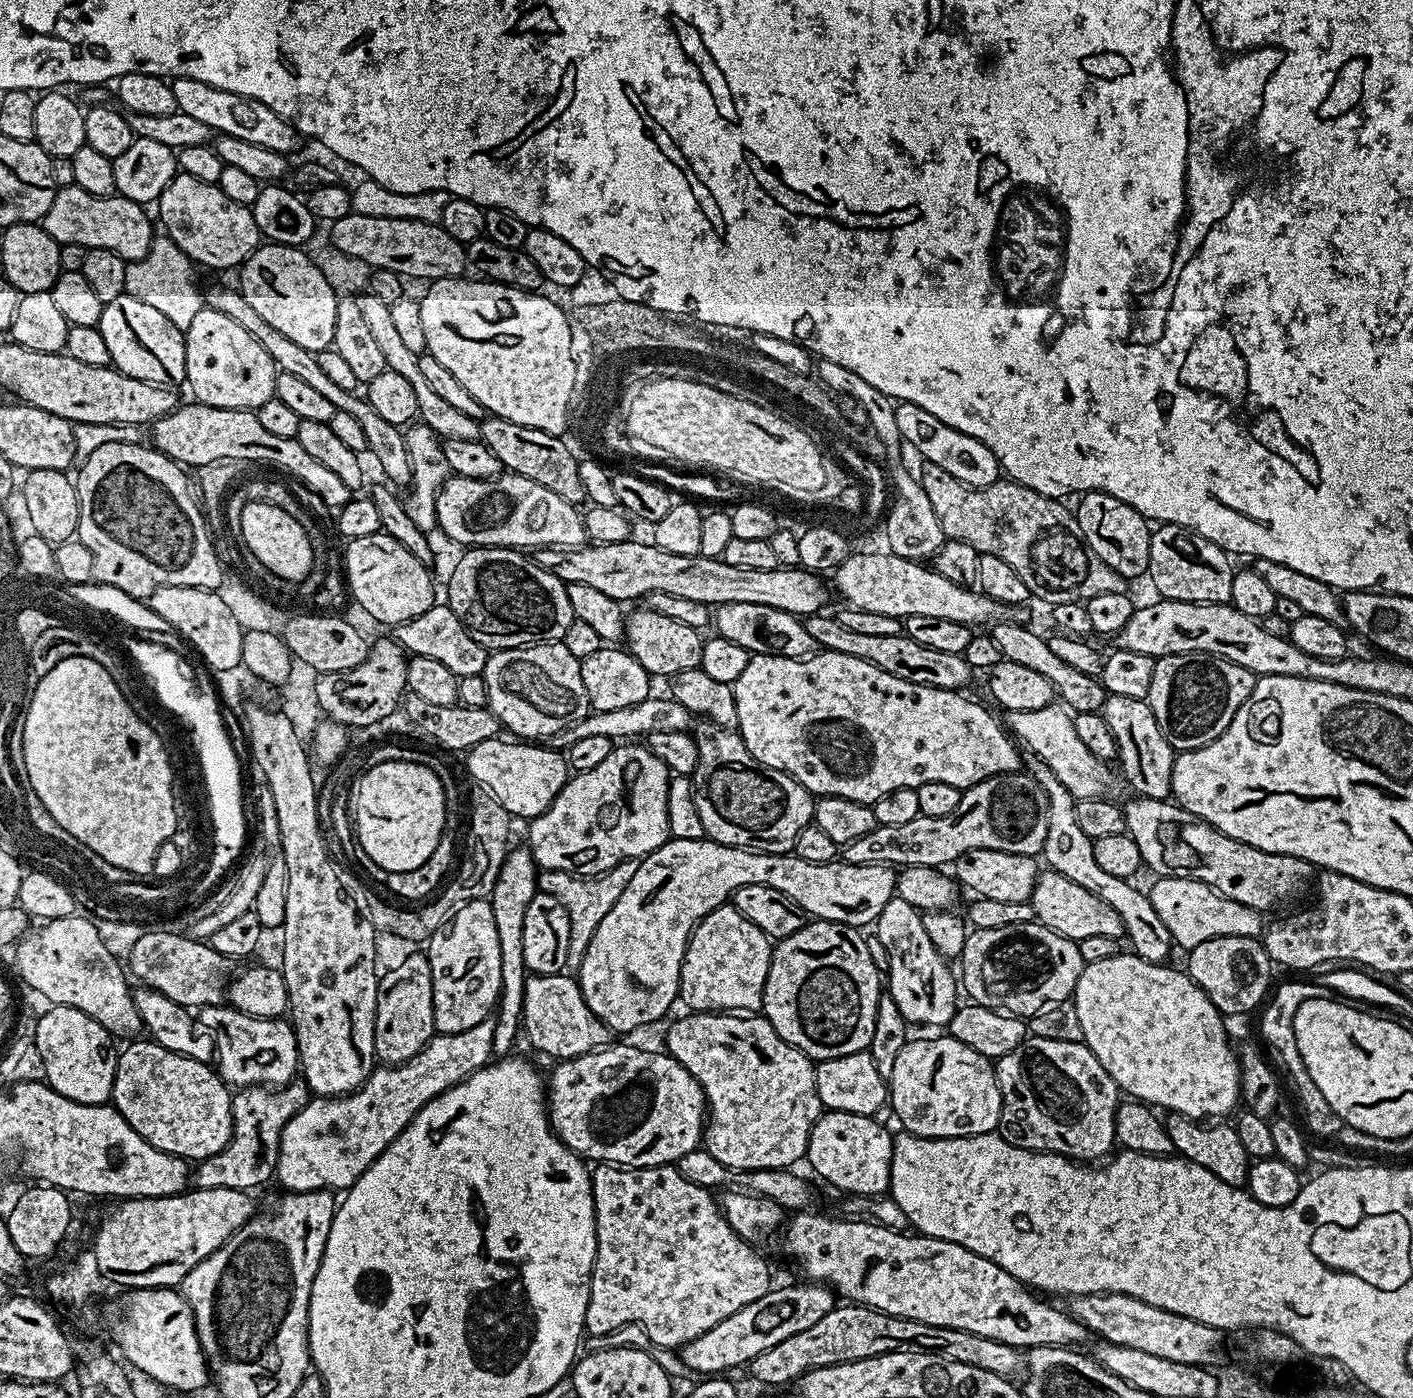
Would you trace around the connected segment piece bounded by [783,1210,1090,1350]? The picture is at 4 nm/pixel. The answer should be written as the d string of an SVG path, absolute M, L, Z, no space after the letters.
M800 1210L795 1213L796 1216L787 1221L784 1232L784 1248L790 1255L796 1259L796 1264L805 1272L807 1279L812 1282L823 1282L831 1286L845 1301L854 1304L867 1304L870 1308L876 1308L880 1312L885 1312L891 1316L901 1316L902 1318L910 1318L918 1322L926 1322L930 1326L946 1326L947 1328L957 1328L958 1330L966 1330L970 1334L982 1334L986 1338L994 1338L998 1342L1006 1342L1010 1346L1021 1350L1029 1348L1051 1348L1053 1346L1080 1346L1084 1339L1090 1336L1088 1328L1082 1322L1078 1322L1072 1317L1072 1313L1063 1307L1055 1308L1052 1304L1047 1304L1044 1300L1039 1300L1037 1293L1028 1285L1020 1283L1010 1274L1006 1274L1006 1270L1002 1270L1002 1266L998 1266L994 1262L990 1262L990 1258L982 1258L978 1254L974 1254L970 1250L966 1250L966 1246L958 1246L954 1242L946 1242L939 1240L933 1236L921 1236L919 1234L911 1234L912 1236L904 1236L903 1231L894 1228L885 1228L883 1224L869 1222L864 1220L835 1220L832 1216L823 1216L820 1212L812 1212L813 1210Z

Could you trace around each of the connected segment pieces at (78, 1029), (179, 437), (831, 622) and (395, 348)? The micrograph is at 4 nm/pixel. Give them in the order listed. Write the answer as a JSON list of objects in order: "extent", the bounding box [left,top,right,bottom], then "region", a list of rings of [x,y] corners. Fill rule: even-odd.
[{"extent":[34,1004,118,1104],"region":[[[54,1004],[47,1009],[49,1012],[41,1011],[37,1028],[34,1033],[38,1051],[42,1054],[45,1066],[45,1081],[58,1094],[70,1098],[74,1102],[83,1104],[107,1104],[112,1099],[112,1087],[116,1077],[116,1057],[118,1048],[115,1048],[114,1037],[111,1032],[106,1031],[90,1014],[82,1014],[74,1006],[65,1004]]]},{"extent":[150,402,353,510],"region":[[[199,402],[191,403],[181,403],[175,410],[167,412],[165,416],[158,418],[150,426],[153,440],[151,440],[151,443],[156,451],[164,452],[177,464],[181,466],[189,466],[188,464],[199,466],[206,462],[218,462],[218,458],[242,458],[243,460],[249,460],[253,466],[269,464],[272,468],[281,468],[282,471],[297,476],[326,507],[332,508],[331,510],[339,510],[347,500],[353,499],[353,489],[348,488],[346,482],[340,481],[331,470],[326,470],[326,466],[322,466],[322,462],[310,458],[310,454],[306,454],[306,450],[302,450],[302,446],[296,439],[278,438],[275,434],[269,434],[263,428],[262,422],[258,422],[255,411],[242,408],[219,408],[218,406],[209,406],[209,404]]]},{"extent":[803,614,974,692],"region":[[[828,614],[803,617],[806,634],[810,634],[810,638],[814,638],[821,649],[862,658],[886,670],[886,674],[894,674],[894,678],[903,678],[905,682],[914,682],[918,686],[934,686],[951,692],[967,689],[967,684],[974,676],[974,669],[962,654],[946,654],[943,650],[930,650],[930,646],[922,646],[922,642],[914,642],[914,638],[903,634],[898,636],[857,634],[855,630],[846,630],[846,626],[842,626],[842,622],[838,622],[835,615],[824,615]]]},{"extent":[359,294,480,440],"region":[[[364,294],[359,297],[360,309],[366,317],[366,326],[370,330],[370,335],[374,338],[374,343],[382,349],[382,358],[387,371],[394,374],[402,374],[406,382],[414,389],[414,398],[418,398],[418,420],[419,423],[430,426],[434,434],[445,440],[478,440],[480,439],[480,421],[470,418],[470,414],[462,414],[462,410],[449,406],[429,384],[426,377],[422,374],[420,356],[414,350],[405,346],[397,328],[393,325],[392,315],[390,314],[390,304],[382,302],[382,298],[371,294]]]}]

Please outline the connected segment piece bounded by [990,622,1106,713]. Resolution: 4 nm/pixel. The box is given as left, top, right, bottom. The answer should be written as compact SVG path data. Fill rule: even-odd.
M1001 622L991 625L990 635L994 642L998 642L1001 657L1010 662L1019 662L1020 665L1027 666L1030 670L1035 670L1037 674L1042 674L1042 678L1046 678L1052 684L1053 693L1073 713L1100 712L1104 707L1106 693L1099 679L1081 674L1078 670L1073 670L1071 666L1066 666L1066 662L1061 662L1055 654L1050 654L1047 639L1043 635L1040 637L1034 629L1028 627L1027 623L1010 624Z

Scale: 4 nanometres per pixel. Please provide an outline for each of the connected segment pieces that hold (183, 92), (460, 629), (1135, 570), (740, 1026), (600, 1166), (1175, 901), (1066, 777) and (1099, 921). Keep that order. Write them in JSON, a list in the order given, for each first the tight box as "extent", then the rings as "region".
[{"extent":[171,76,302,154],"region":[[[185,76],[175,77],[171,85],[178,111],[190,114],[190,118],[198,118],[198,122],[206,122],[213,133],[242,138],[242,142],[255,142],[258,146],[266,146],[266,150],[278,150],[285,154],[292,154],[302,143],[294,125],[274,114],[274,110],[270,110],[270,106],[260,100],[234,94],[230,90],[222,90],[218,86],[210,86],[206,82]]]},{"extent":[394,602,490,678],"region":[[[444,602],[433,604],[430,610],[426,610],[426,614],[418,614],[418,618],[395,625],[394,639],[404,647],[405,653],[434,658],[434,662],[442,662],[442,666],[446,666],[446,670],[458,678],[481,675],[490,655],[489,649],[483,648],[464,629],[464,624],[456,617],[454,610]]]},{"extent":[1074,492,1153,582],"region":[[[1085,492],[1079,500],[1080,505],[1074,508],[1076,521],[1090,550],[1094,550],[1094,554],[1098,554],[1098,558],[1102,558],[1110,570],[1125,580],[1132,582],[1135,576],[1143,577],[1150,566],[1150,538],[1153,534],[1146,517],[1134,510],[1134,506],[1105,492]]]},{"extent":[666,1012,822,1172],"region":[[[692,1012],[668,1028],[666,1051],[704,1087],[710,1107],[706,1147],[736,1172],[791,1169],[808,1155],[812,1128],[822,1115],[816,1064],[787,1044],[760,1014]]]},{"extent":[584,1162,774,1350],"region":[[[603,1162],[597,1163],[591,1169],[592,1197],[596,1203],[596,1261],[592,1267],[592,1281],[590,1282],[590,1298],[584,1319],[587,1335],[608,1336],[627,1324],[641,1324],[644,1332],[660,1348],[674,1348],[680,1350],[684,1344],[699,1335],[706,1334],[723,1319],[730,1318],[750,1302],[755,1302],[773,1287],[774,1281],[768,1273],[768,1264],[751,1248],[749,1241],[742,1238],[732,1229],[732,1223],[726,1219],[718,1203],[717,1197],[709,1189],[694,1186],[674,1166],[663,1168],[625,1168],[623,1166],[609,1166]]]},{"extent":[1150,876,1262,950],"region":[[[1162,876],[1150,888],[1152,905],[1158,910],[1158,918],[1166,922],[1166,930],[1170,930],[1173,941],[1184,950],[1198,946],[1198,942],[1206,942],[1219,936],[1254,936],[1262,932],[1261,913],[1250,906],[1242,906],[1242,902],[1234,902],[1208,884],[1190,878]]]},{"extent":[1006,702,1114,801],"region":[[[1053,702],[1040,710],[1009,712],[1006,724],[1021,743],[1025,742],[1033,755],[1046,762],[1046,766],[1077,801],[1109,795],[1114,782],[1113,767],[1107,761],[1095,758],[1083,745],[1074,729],[1072,717],[1063,705]]]},{"extent":[1030,870,1125,942],"region":[[[1044,870],[1037,875],[1030,903],[1039,923],[1071,940],[1078,942],[1082,938],[1095,938],[1097,934],[1117,938],[1125,935],[1122,918],[1110,905],[1090,894],[1090,890],[1078,886],[1078,882],[1070,882],[1070,878],[1057,872]]]}]

